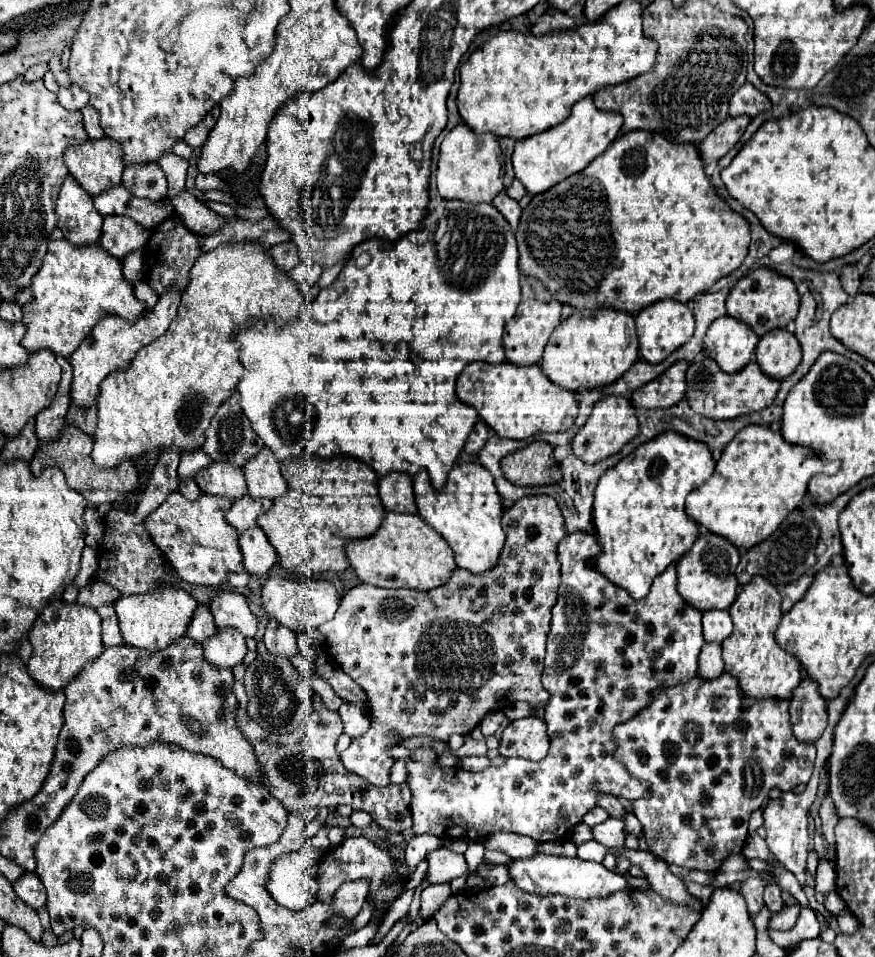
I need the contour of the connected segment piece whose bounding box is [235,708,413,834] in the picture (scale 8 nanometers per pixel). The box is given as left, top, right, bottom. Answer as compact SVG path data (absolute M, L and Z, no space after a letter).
M237 708L235 722L255 750L259 768L263 772L263 784L285 806L287 812L303 814L303 806L337 808L341 804L347 804L353 810L369 812L371 818L389 832L399 834L411 830L411 790L407 784L374 787L357 774L347 772L341 764L339 752L335 748L339 736L343 734L343 722L339 712L327 708L313 712L305 722L305 730L313 732L313 736L307 736L305 732L301 732L301 728L297 728L293 734L269 734L265 728L261 728L261 724L249 718L243 708Z

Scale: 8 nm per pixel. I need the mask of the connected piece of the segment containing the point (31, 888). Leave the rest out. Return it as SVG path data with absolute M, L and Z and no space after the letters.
M23 872L15 882L13 882L13 890L17 892L17 896L29 904L31 908L39 910L45 906L47 896L45 896L45 886L41 882L41 878L37 878L35 872Z

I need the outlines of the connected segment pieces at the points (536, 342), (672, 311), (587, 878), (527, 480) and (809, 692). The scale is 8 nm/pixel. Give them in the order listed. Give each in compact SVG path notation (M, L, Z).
M523 276L521 278L521 302L517 306L515 316L505 324L505 332L503 332L505 358L521 366L539 362L551 332L561 322L561 308L563 304L553 298L553 294L547 290L547 286L539 278Z
M667 298L667 300L655 302L651 306L645 306L637 314L637 336L639 336L641 358L647 362L653 362L653 364L661 362L677 346L683 346L693 336L693 330L695 330L695 316L693 316L693 310L689 308L689 304Z
M535 854L531 858L519 858L509 864L509 874L521 886L521 890L537 894L537 896L569 896L575 900L593 900L593 898L609 898L611 894L625 890L625 878L621 874L615 874L607 870L603 864L597 862L585 862L579 858L563 858L563 856L547 856L547 854Z
M535 440L501 458L503 476L519 486L543 486L561 480L559 464L553 458L553 446Z
M803 678L801 684L793 690L789 714L797 738L805 742L815 742L821 738L827 726L827 704L815 680Z

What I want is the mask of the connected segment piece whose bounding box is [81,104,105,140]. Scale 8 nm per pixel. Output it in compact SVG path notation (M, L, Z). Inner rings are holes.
M87 104L87 106L81 108L81 114L83 114L83 124L85 124L85 130L87 130L89 138L93 138L93 140L103 138L105 134L103 134L103 130L101 130L101 126L99 126L97 110L95 110L91 104Z

